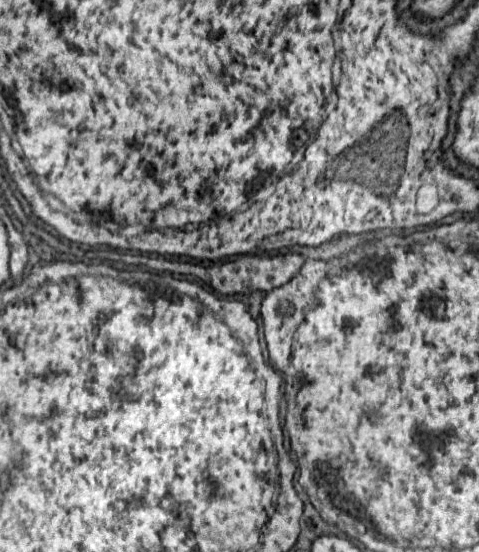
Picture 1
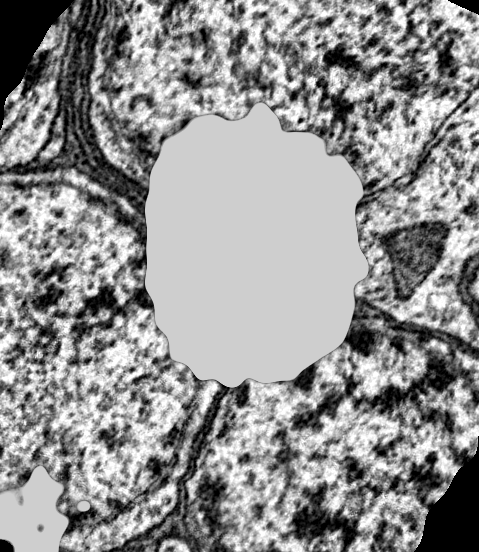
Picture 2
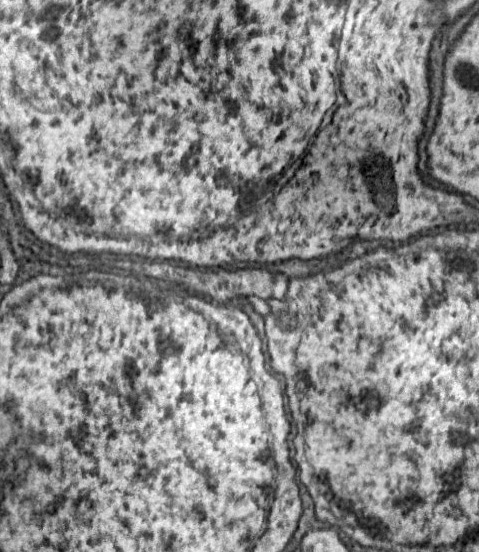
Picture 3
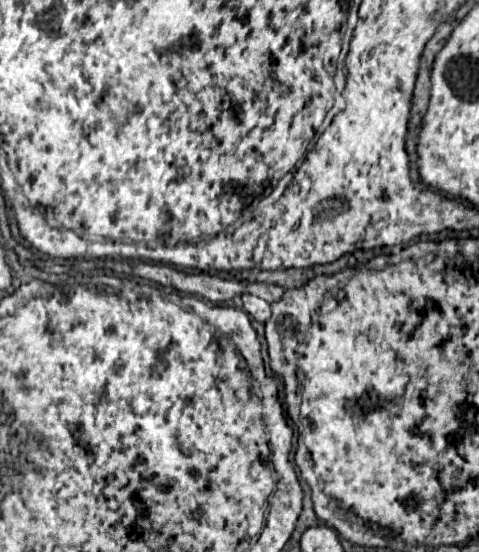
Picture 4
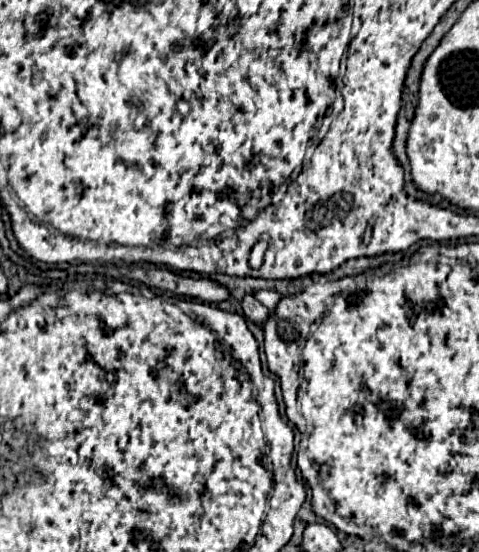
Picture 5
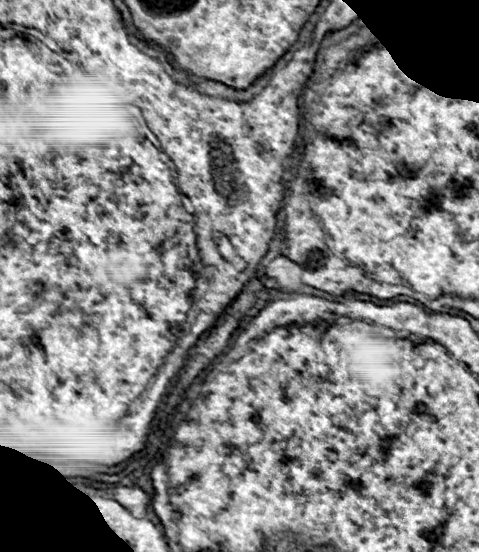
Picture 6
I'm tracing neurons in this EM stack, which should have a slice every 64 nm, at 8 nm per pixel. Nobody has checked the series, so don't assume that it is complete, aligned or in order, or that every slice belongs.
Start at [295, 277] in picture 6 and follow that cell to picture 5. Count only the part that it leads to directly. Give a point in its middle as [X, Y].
[269, 299]

